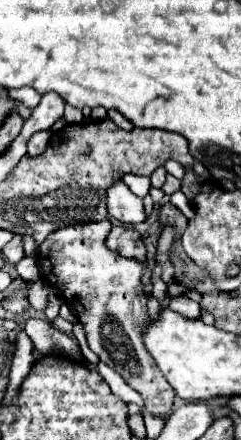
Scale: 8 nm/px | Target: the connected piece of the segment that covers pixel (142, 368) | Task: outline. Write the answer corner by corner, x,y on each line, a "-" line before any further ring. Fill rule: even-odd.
101,220
101,222
91,222
91,224
75,224
75,226
65,226
61,230
55,230
47,236
47,240
39,246
37,258
41,266
43,278
53,284
65,302
77,310
79,322
85,328
85,336
89,342
89,348
111,368
115,368
123,380
137,390
143,396
145,408
153,414
165,414
173,408
175,402
175,390
169,386
169,382
163,378
161,370
157,368
153,356
147,352
143,344
143,330
149,324
149,314
147,314
147,298
141,292
141,274
143,274
143,264
135,262
131,258
123,258
121,254
109,250
105,246
105,238
111,232
111,222

